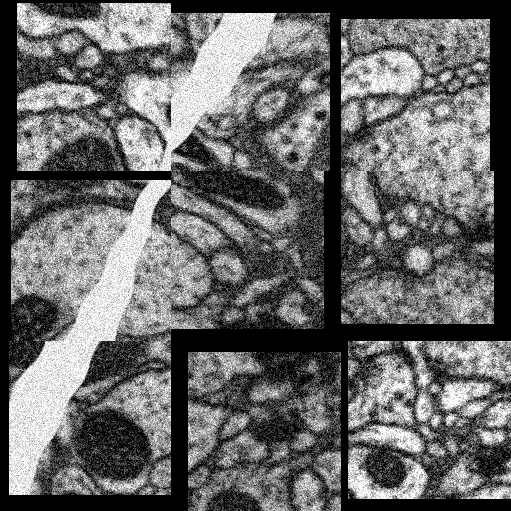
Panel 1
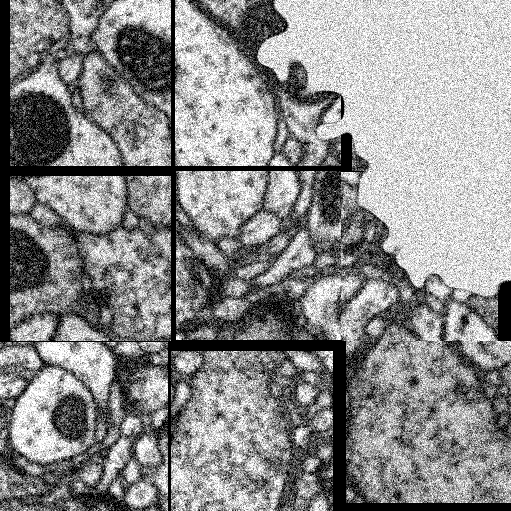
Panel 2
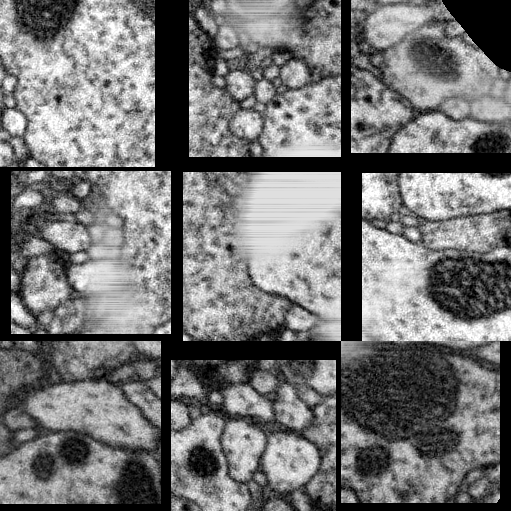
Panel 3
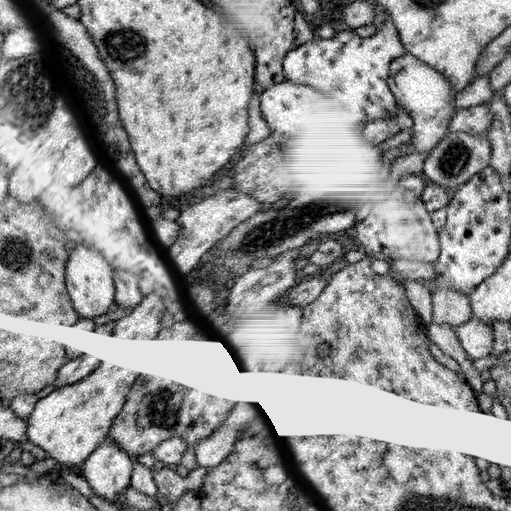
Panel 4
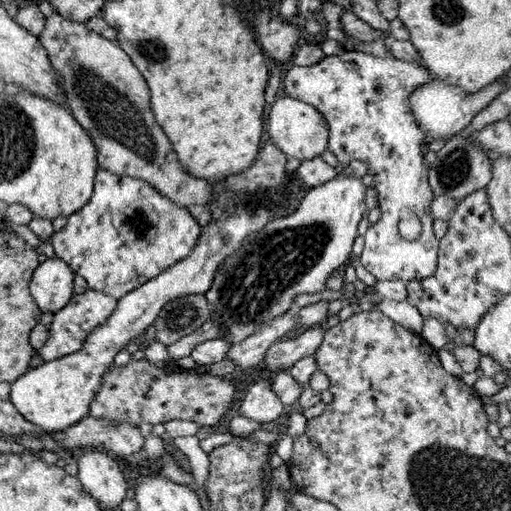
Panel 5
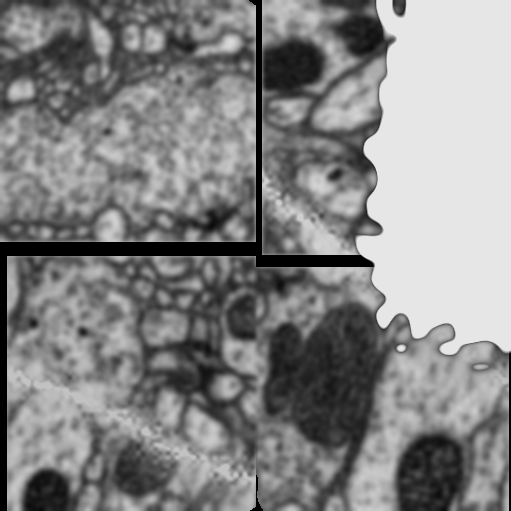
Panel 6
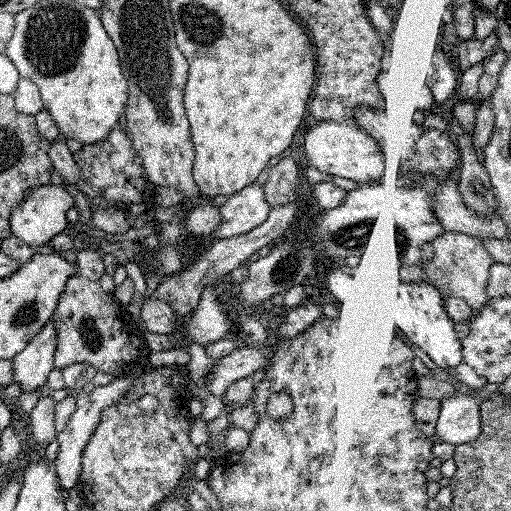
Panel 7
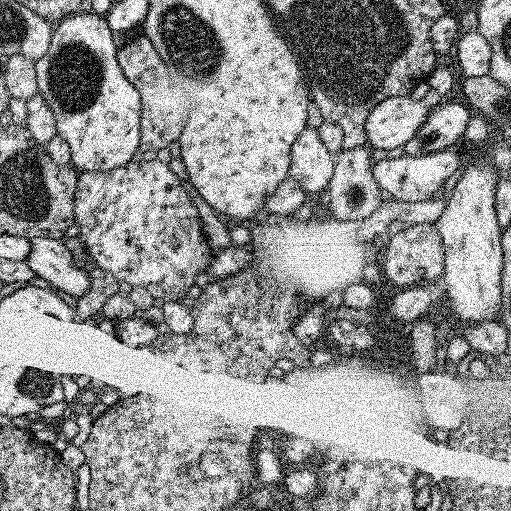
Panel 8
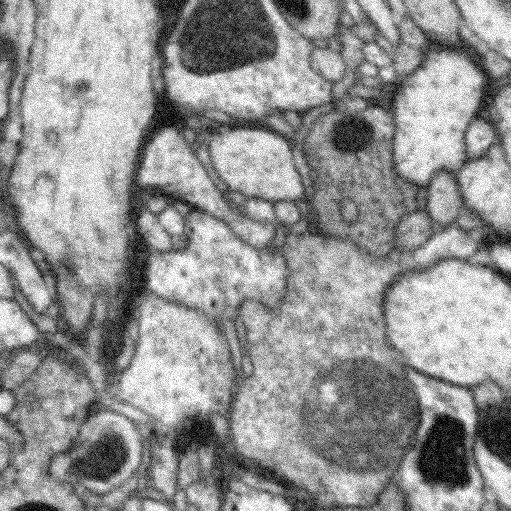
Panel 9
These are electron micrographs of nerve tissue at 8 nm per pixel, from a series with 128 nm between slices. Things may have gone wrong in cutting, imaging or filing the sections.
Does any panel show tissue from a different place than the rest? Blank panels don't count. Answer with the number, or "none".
9

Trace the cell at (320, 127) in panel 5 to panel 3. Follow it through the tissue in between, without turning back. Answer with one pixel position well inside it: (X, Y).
(289, 460)

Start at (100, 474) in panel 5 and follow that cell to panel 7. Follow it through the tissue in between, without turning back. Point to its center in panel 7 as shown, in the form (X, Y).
(32, 368)

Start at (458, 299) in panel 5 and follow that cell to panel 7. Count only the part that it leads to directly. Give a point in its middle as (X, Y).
(498, 341)

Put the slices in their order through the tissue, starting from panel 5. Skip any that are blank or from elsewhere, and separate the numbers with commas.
5, 4, 7, 1, 2, 8, 6, 3

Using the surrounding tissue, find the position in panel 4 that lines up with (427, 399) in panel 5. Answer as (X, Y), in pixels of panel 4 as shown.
(415, 386)

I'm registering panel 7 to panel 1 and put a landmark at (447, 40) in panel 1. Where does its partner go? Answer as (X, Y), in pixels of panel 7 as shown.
(485, 476)

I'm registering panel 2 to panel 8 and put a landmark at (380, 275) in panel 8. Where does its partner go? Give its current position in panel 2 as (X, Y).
(368, 257)

